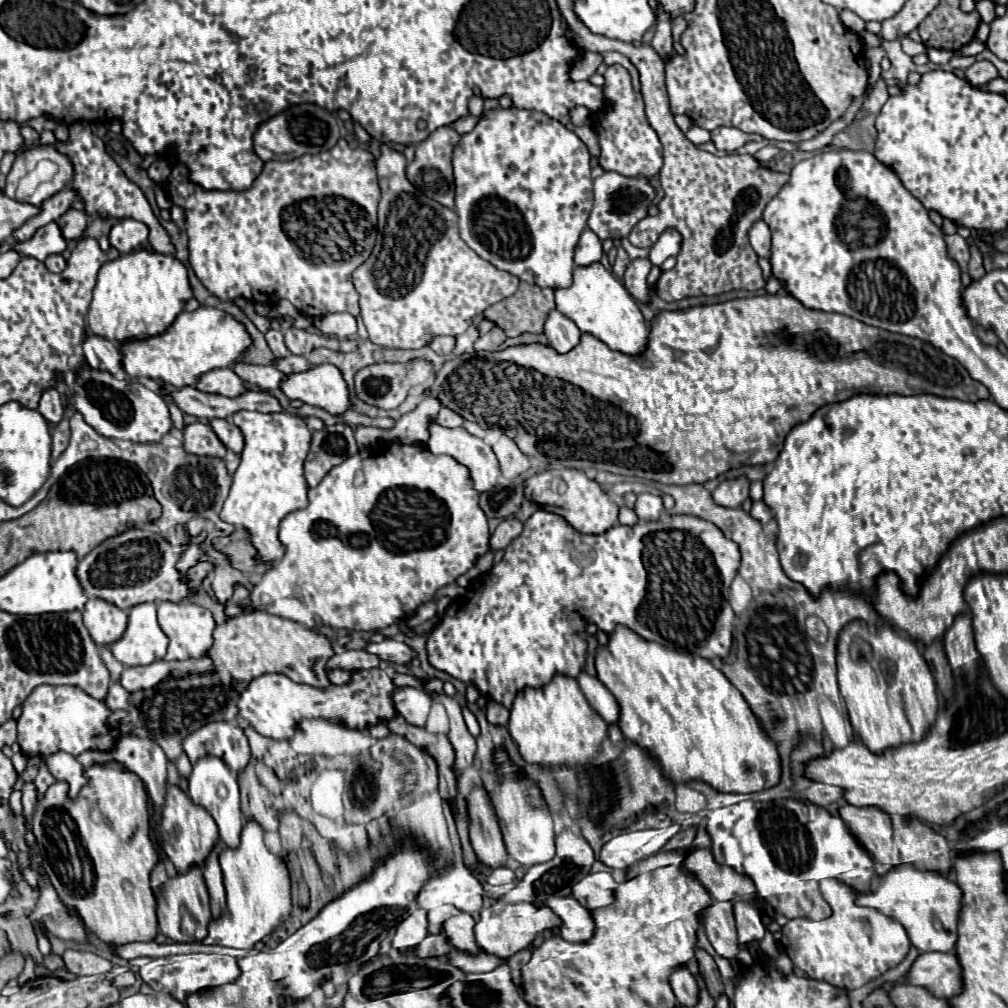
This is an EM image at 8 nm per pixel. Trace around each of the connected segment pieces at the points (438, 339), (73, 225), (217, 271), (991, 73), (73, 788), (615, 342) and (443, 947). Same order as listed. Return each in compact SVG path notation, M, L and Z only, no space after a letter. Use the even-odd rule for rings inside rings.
M434 336L428 346L436 354L450 354L454 350L454 338L452 336Z
M70 208L68 214L62 214L58 218L60 222L60 230L64 234L66 240L72 240L72 238L80 238L86 230L86 224L88 224L88 214L84 210L74 210Z
M344 138L338 140L338 144L332 150L320 152L320 154L304 154L300 158L280 162L280 160L270 160L264 162L262 172L258 178L252 182L248 190L234 192L234 190L204 190L202 186L194 184L188 178L188 168L184 164L174 164L172 174L166 180L166 190L170 194L172 204L180 206L186 216L186 234L188 234L188 248L190 248L190 264L200 282L212 292L214 296L222 300L234 300L234 298L246 298L250 302L266 304L266 306L276 306L278 300L286 298L290 300L302 314L310 318L320 318L326 314L334 312L348 312L352 316L360 314L360 304L358 304L358 292L352 284L352 272L370 256L374 244L376 244L376 210L378 210L378 200L380 200L380 188L378 188L378 178L376 178L376 168L374 168L374 156L364 150L364 148L350 148Z
M982 60L982 62L972 64L972 66L966 70L966 78L968 78L968 82L974 84L974 86L976 86L976 84L986 84L986 82L998 78L998 70L994 68L994 64Z
M58 750L58 752L50 754L50 756L46 756L44 762L46 762L48 772L50 772L56 780L64 780L64 782L70 784L70 792L68 792L68 794L70 794L72 798L80 792L80 788L84 786L84 782L88 782L88 780L84 778L84 766L82 766L72 754L68 754L68 752Z
M600 262L588 266L576 266L572 270L572 286L556 288L556 310L570 318L580 332L590 332L600 338L612 350L620 350L624 354L640 354L648 344L648 326L642 318L642 312L634 298L628 294L624 284L612 276Z
M428 934L428 938L424 938L424 942L420 942L420 946L416 948L416 954L420 958L430 958L430 956L444 958L444 956L448 956L450 950L454 950L454 948L450 946L450 942L446 940L444 934L438 934L438 936Z

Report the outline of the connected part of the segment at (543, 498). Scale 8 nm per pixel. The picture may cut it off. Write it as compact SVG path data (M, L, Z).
M562 468L562 470L546 470L526 480L524 494L528 500L534 500L542 508L560 514L582 534L602 534L618 522L618 504L614 504L608 494L600 488L600 484L588 478L582 470Z

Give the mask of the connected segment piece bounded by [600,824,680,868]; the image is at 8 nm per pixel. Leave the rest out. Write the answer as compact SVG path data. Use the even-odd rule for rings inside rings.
M678 824L668 828L648 828L638 832L628 832L612 838L604 844L600 860L610 868L628 868L634 862L652 856L664 848L664 844L680 830Z

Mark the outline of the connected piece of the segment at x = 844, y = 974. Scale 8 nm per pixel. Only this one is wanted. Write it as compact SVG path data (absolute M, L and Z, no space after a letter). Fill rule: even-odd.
M836 878L823 879L819 884L824 899L832 906L832 916L818 922L794 918L782 928L780 942L796 968L804 970L814 980L824 980L842 990L854 990L882 976L906 958L912 944L898 920L874 908L858 906L858 892Z

